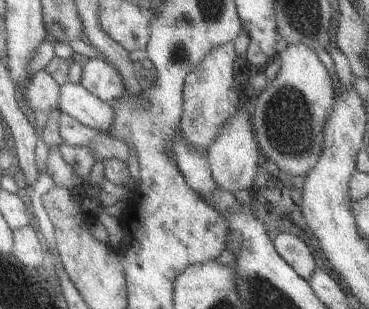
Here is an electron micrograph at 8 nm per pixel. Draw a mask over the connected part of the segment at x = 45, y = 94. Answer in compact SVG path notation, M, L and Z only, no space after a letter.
M40 70L30 78L30 84L21 92L21 98L34 112L58 109L61 86L46 70Z

